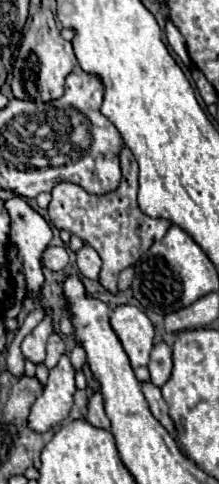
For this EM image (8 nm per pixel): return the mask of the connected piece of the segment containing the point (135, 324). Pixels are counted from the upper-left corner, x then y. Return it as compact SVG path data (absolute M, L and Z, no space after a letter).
M118 306L110 314L110 326L120 338L132 368L136 370L140 366L146 366L150 350L154 346L154 326L150 318L136 306Z

